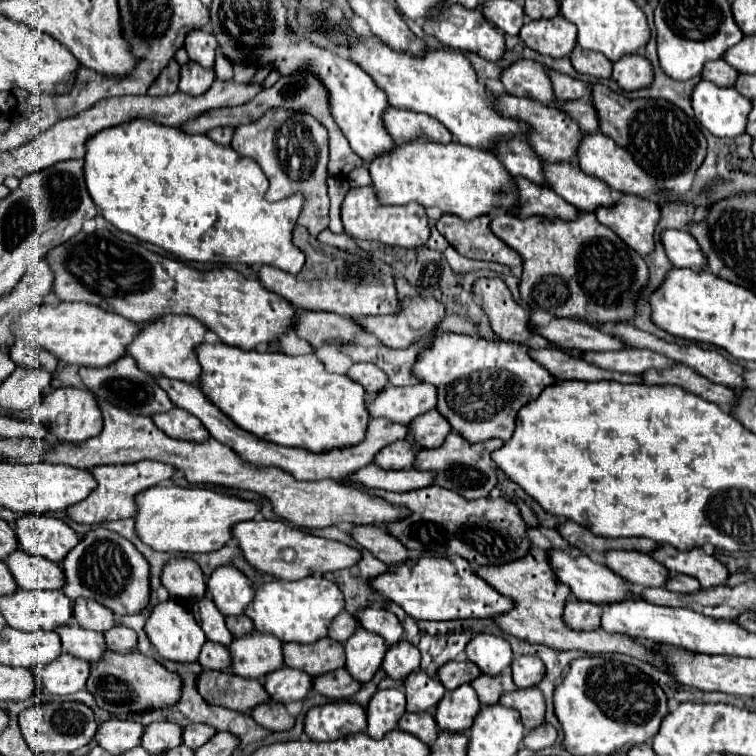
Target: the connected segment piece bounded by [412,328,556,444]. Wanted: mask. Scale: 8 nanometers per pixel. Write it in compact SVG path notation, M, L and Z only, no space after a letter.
M436 328L432 344L418 354L412 372L420 382L438 388L436 410L450 420L450 426L464 440L470 440L472 444L490 438L510 440L516 412L524 404L536 400L548 384L556 382L548 372L542 372L534 360L530 360L526 346L522 344L504 340L490 342L478 336L444 332L440 328Z

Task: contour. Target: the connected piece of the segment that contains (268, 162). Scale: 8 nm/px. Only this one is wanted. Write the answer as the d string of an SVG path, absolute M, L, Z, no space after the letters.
M270 110L262 120L254 124L238 126L232 138L232 148L246 158L252 158L260 164L264 174L270 180L266 198L278 202L288 198L290 192L302 192L304 206L296 220L298 226L304 226L312 236L318 236L328 226L328 194L326 194L326 166L328 166L328 134L318 120L302 112L290 110Z

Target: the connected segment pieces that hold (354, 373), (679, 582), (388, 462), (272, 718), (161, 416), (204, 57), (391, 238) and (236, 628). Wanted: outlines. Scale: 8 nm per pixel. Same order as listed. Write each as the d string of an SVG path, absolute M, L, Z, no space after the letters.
M354 364L346 374L350 380L358 382L368 394L378 392L388 384L386 374L374 364Z
M670 574L668 576L668 582L666 582L666 588L670 588L672 592L682 592L682 594L688 594L688 592L696 592L700 588L698 580L694 580L692 576L688 574Z
M396 440L386 448L382 448L382 452L378 452L378 456L374 456L372 462L386 470L402 470L402 468L412 468L414 454L406 440Z
M270 700L268 704L260 704L258 708L254 708L252 712L254 720L258 724L262 724L264 728L272 730L272 732L282 732L282 730L290 730L294 726L294 716L288 714L288 710L284 708L284 704L278 704L274 700Z
M172 408L168 412L158 412L158 414L154 414L152 420L162 432L166 432L172 438L202 442L210 436L206 432L206 428L202 426L202 422L196 416L184 412L182 408Z
M198 28L198 30L188 32L186 34L186 40L184 40L184 48L186 48L190 60L194 60L194 62L198 62L198 64L202 64L206 68L212 68L214 66L218 42L204 28Z
M372 186L350 188L344 202L342 202L342 222L344 232L370 242L382 242L386 246L400 246L400 248L418 248L424 246L430 238L428 216L420 204L404 204L404 206L382 206L374 196Z
M228 616L226 626L228 626L228 630L232 632L234 638L242 638L242 636L248 636L248 634L256 632L254 622L248 616Z

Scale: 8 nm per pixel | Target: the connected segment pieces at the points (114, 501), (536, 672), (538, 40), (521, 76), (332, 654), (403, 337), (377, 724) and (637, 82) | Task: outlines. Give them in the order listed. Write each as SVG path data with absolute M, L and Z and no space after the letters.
M142 460L138 464L94 466L88 472L94 476L98 486L94 488L94 492L90 492L90 496L86 500L66 508L66 516L74 522L80 522L80 524L98 524L98 522L110 522L110 520L122 520L122 518L134 516L136 514L134 496L138 492L154 486L154 484L160 484L160 482L168 480L174 474L174 468L170 468L168 464L162 464L162 462Z
M520 656L512 662L512 676L518 688L534 688L546 674L544 662L536 656Z
M562 14L550 20L530 20L522 26L524 44L550 58L566 58L578 44L578 30Z
M518 60L502 70L500 82L504 84L506 92L512 96L524 96L538 100L542 104L552 104L554 92L550 90L550 78L542 64L534 60Z
M332 638L318 640L314 644L284 644L286 666L304 670L312 678L334 672L346 664L344 646Z
M394 278L394 284L396 284L396 292L398 292L398 312L390 314L390 316L366 316L366 320L356 320L356 322L366 332L374 334L384 346L406 348L414 340L426 336L440 324L440 320L444 318L444 304L438 300L420 298L418 292L414 292L414 288L404 278Z
M390 688L390 690L378 690L368 708L368 734L374 740L382 740L390 730L398 728L398 720L406 712L406 696L402 690Z
M630 54L614 64L612 78L622 90L640 90L654 82L654 68L646 56Z

